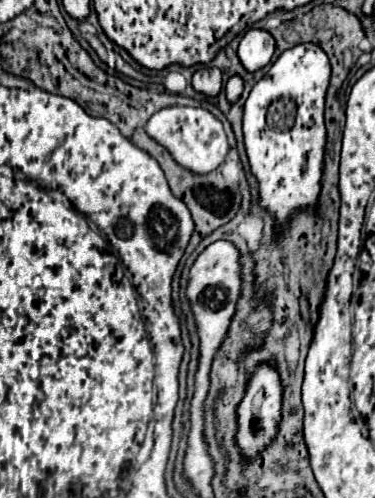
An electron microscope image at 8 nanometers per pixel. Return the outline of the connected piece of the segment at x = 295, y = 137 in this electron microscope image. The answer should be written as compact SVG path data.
M301 43L281 53L267 75L251 89L243 109L243 133L249 165L259 181L259 203L283 227L299 209L317 205L321 191L325 123L323 105L331 65L315 43Z

